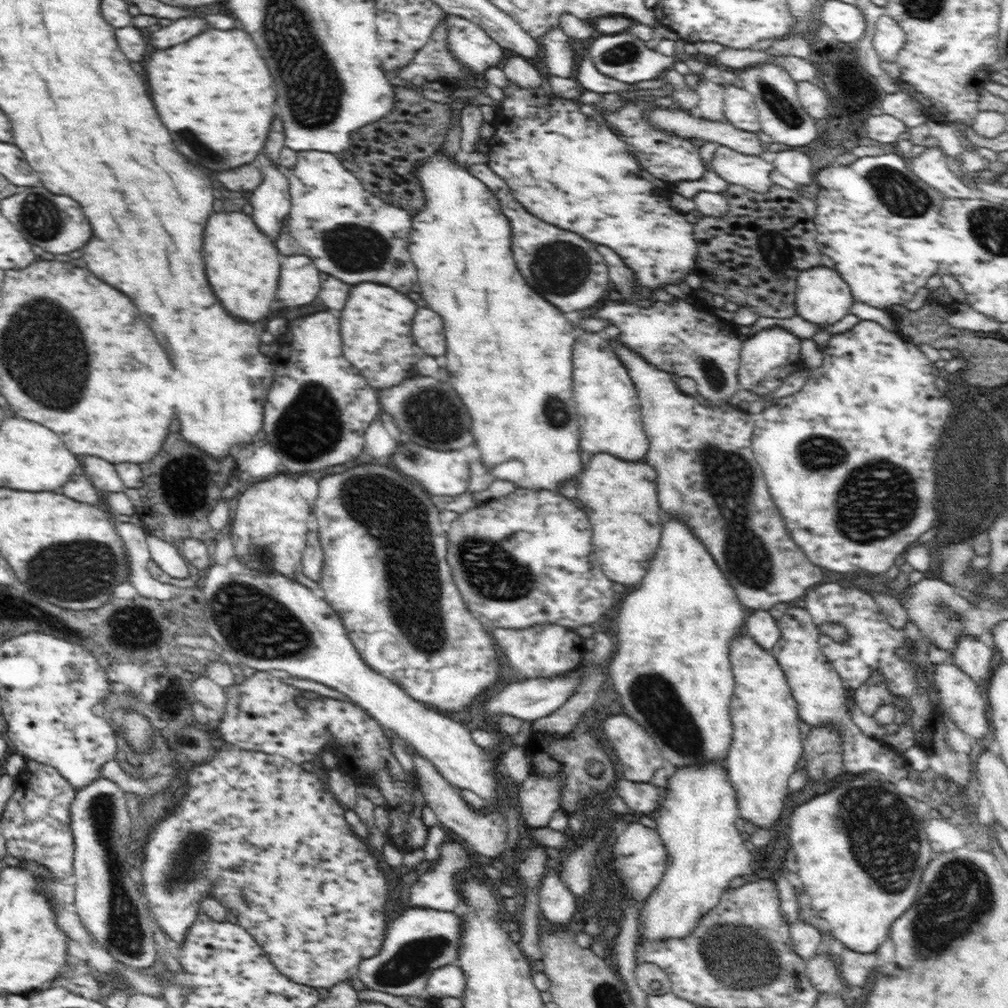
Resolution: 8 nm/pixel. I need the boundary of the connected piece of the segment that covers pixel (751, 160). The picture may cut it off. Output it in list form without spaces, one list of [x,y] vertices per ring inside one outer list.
[[[724,145],[716,148],[710,168],[726,180],[728,184],[743,186],[752,192],[766,192],[774,185],[768,176],[774,166],[758,155],[750,155],[732,150]]]

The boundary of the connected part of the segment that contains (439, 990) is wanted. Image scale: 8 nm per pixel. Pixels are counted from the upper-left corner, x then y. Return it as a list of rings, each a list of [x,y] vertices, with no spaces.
[[[448,965],[432,972],[428,976],[425,992],[435,1001],[445,996],[463,998],[466,990],[466,979],[458,965]]]

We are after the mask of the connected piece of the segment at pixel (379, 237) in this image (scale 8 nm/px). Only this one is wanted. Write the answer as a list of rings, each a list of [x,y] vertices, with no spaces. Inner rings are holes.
[[[300,151],[293,169],[280,168],[289,180],[291,208],[285,222],[285,231],[294,237],[302,248],[302,254],[310,257],[320,272],[330,274],[348,282],[380,282],[388,284],[402,294],[408,294],[416,282],[416,268],[412,264],[408,246],[408,234],[411,231],[413,216],[402,208],[394,208],[384,200],[368,194],[358,178],[354,178],[334,154],[316,151]]]

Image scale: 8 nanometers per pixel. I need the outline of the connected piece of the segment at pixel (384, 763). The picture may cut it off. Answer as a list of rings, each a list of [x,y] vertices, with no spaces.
[[[317,695],[316,698],[300,696],[297,698],[297,705],[320,716],[322,725],[327,728],[333,738],[330,744],[338,758],[338,770],[363,783],[375,785],[382,793],[386,800],[384,807],[390,819],[388,841],[404,854],[416,848],[424,848],[429,831],[422,819],[422,810],[426,801],[415,781],[402,769],[400,762],[394,757],[392,741],[382,731],[382,725],[368,711],[352,701],[321,695]]]

